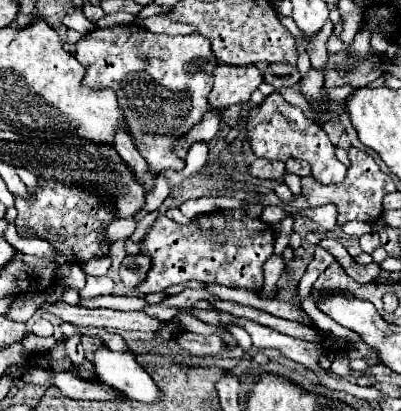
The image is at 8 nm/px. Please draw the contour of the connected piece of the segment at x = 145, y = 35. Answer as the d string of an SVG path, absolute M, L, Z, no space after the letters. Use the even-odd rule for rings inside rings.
M95 28L77 42L75 58L85 68L83 86L93 90L115 90L119 106L125 114L129 134L139 154L147 160L153 178L161 170L183 170L185 160L177 156L175 144L193 126L201 124L209 108L209 92L213 88L213 66L217 58L209 42L197 34L167 36L131 28ZM165 38L171 38L165 50Z

